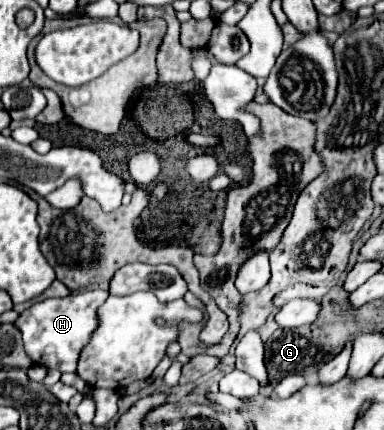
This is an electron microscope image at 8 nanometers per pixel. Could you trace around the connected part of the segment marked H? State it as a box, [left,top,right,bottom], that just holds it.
[16,289,108,373]

